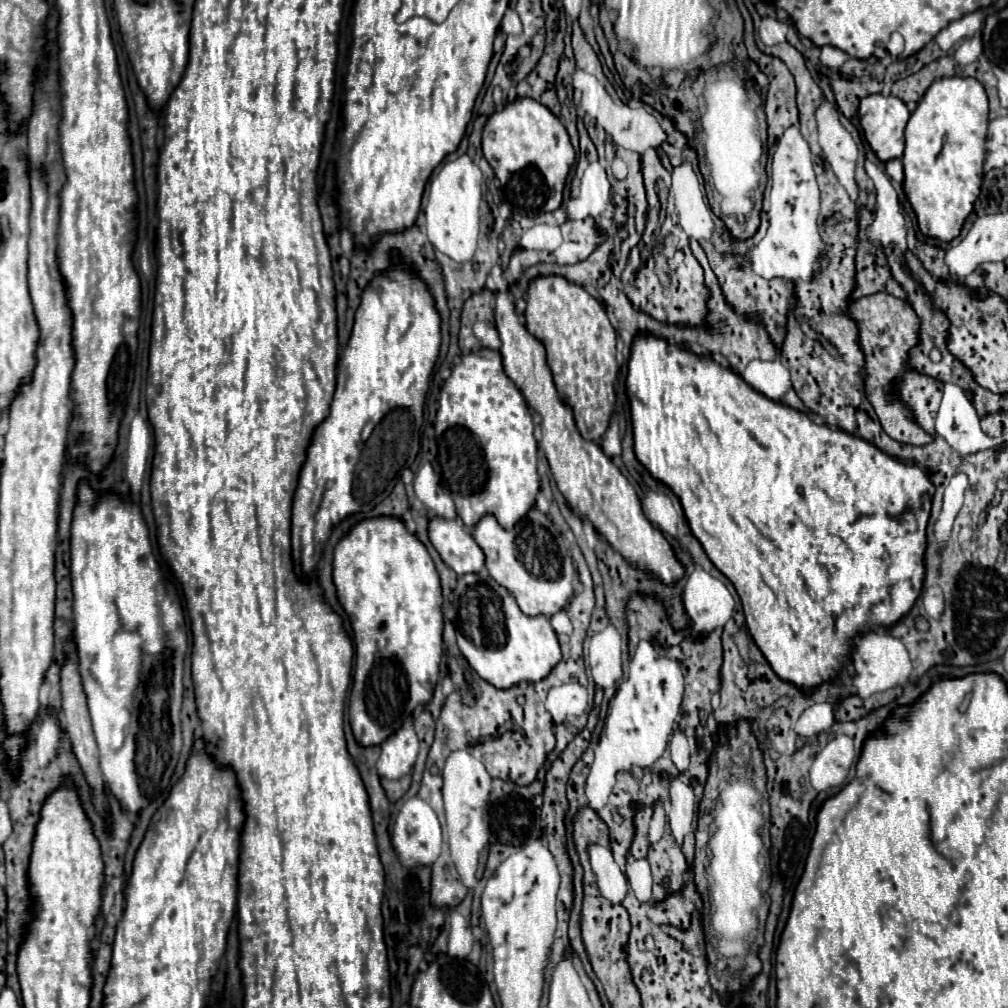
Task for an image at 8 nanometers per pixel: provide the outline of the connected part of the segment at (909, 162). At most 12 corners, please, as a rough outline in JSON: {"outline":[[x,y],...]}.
{"outline":[[934,81],[906,125],[904,193],[952,241],[980,195],[988,97]]}

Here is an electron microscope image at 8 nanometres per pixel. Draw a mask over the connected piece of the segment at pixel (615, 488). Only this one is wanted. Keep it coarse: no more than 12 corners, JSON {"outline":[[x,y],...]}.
{"outline":[[496,297],[506,375],[540,413],[558,489],[618,551],[682,577],[628,479],[582,439],[544,345]]}

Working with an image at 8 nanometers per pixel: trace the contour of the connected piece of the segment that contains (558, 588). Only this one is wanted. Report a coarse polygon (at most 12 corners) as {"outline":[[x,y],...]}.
{"outline":[[536,507],[514,529],[484,515],[472,537],[524,615],[572,595],[574,563]]}

